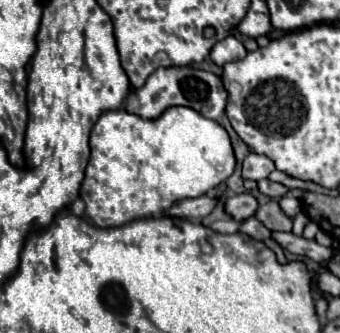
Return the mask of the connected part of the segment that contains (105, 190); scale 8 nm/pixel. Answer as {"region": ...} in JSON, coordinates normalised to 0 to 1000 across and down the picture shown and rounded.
{"region":[[[500,321],[459,363],[371,333],[312,333],[271,381],[265,447],[271,459],[235,562],[235,592],[253,616],[253,646],[282,682],[353,682],[394,658],[471,646],[529,598],[606,586],[618,568],[659,550],[694,502],[676,411],[659,381],[559,321]]]}

